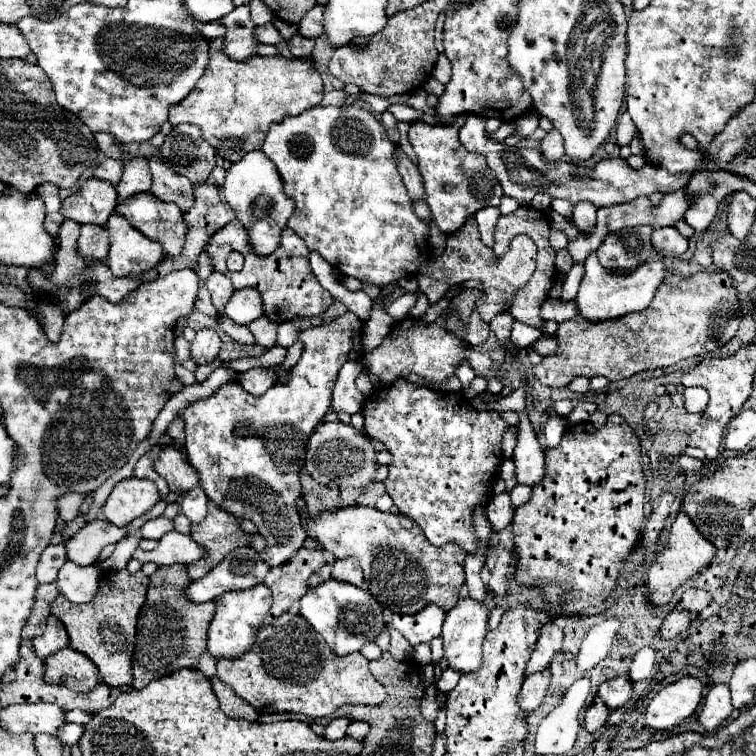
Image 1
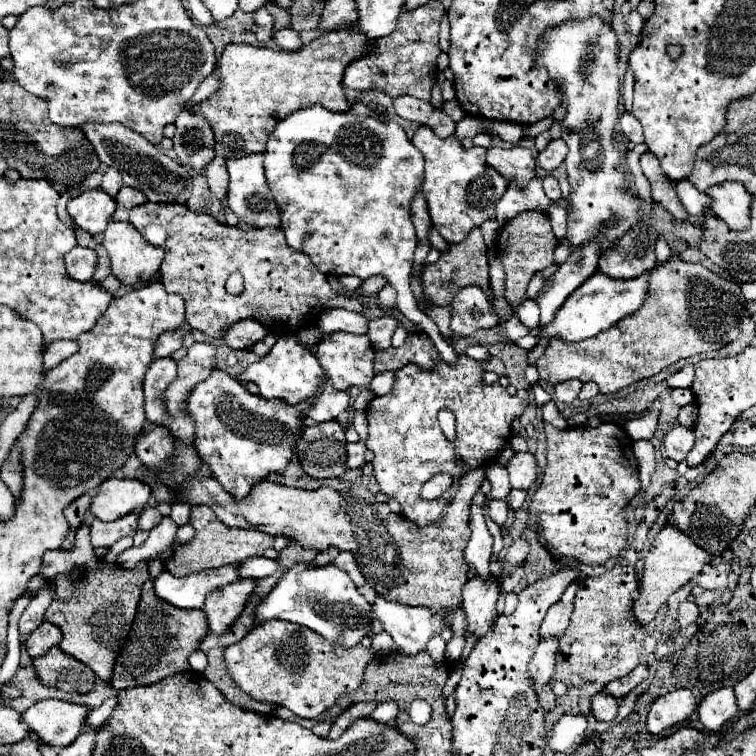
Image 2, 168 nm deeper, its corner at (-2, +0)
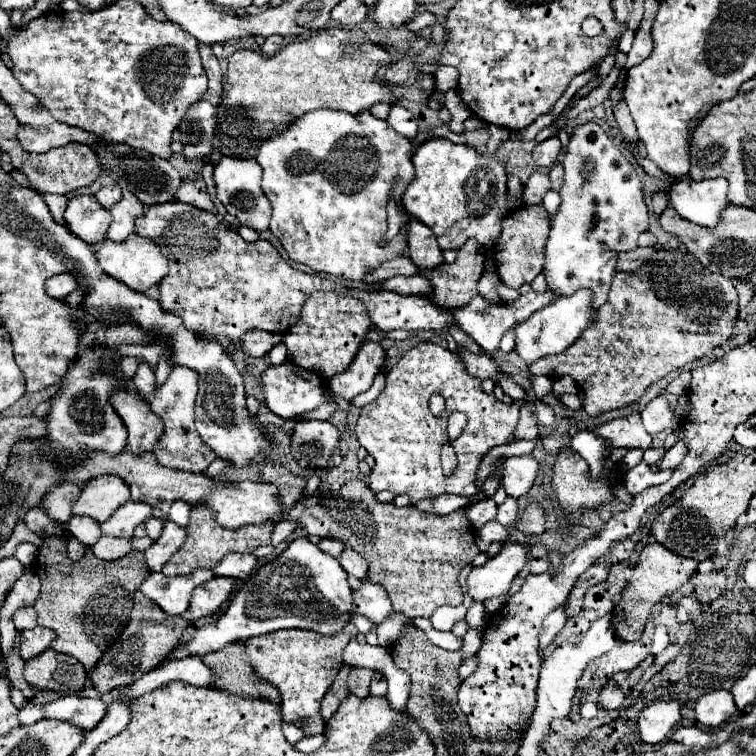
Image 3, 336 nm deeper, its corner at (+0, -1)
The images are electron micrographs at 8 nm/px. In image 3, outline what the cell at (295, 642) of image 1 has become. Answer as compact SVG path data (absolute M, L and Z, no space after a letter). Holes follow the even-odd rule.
M352 627L352 635L348 631L340 631L340 635L316 635L312 631L300 629L284 629L272 631L266 635L258 635L244 641L248 661L262 681L276 687L282 695L282 719L286 723L294 723L296 719L306 719L306 735L316 735L320 731L320 701L336 679L342 663L342 651L350 643L352 637L358 635L358 629Z

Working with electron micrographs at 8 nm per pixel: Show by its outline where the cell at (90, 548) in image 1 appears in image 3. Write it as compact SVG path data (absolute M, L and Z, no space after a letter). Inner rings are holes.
M128 501L128 503L124 503L124 507L116 509L108 521L104 521L100 525L102 535L130 539L134 527L144 523L150 515L152 515L152 507L138 503L138 501Z

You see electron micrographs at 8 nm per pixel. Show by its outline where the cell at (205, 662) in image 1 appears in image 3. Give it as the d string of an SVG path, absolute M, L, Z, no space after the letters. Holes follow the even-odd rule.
M192 655L192 657L184 657L184 659L172 659L156 669L152 669L150 673L142 675L136 683L132 685L126 685L122 691L120 691L120 699L138 699L140 695L144 693L150 693L154 689L160 689L164 687L166 683L170 681L186 681L190 685L196 685L196 687L210 687L214 675L212 671L202 663L200 657Z

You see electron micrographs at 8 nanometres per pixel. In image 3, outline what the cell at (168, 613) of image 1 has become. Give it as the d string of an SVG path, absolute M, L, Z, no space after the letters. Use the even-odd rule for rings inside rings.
M140 589L134 593L134 611L128 627L124 633L112 643L112 647L106 651L106 655L98 661L96 669L88 673L88 677L94 681L94 687L100 693L108 693L112 689L124 687L140 679L140 675L160 667L176 647L180 647L180 637L184 629L188 627L188 621L182 617L168 617L164 611L150 599L146 599Z

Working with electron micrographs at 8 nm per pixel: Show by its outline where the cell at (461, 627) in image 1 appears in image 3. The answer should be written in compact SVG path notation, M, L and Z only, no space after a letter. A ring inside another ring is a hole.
M508 541L502 551L488 559L482 567L474 567L468 575L468 595L476 601L486 601L488 597L506 595L514 577L522 571L526 563L528 549L522 543Z

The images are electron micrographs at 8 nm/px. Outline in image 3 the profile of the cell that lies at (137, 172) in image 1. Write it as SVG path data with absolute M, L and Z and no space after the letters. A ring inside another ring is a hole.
M124 191L124 197L110 209L114 221L108 227L106 237L112 241L124 241L126 235L134 233L134 219L144 213L144 205L136 195L130 191Z

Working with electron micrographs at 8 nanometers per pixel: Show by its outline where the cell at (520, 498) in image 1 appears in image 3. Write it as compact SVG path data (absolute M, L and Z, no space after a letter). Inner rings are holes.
M506 497L506 501L498 507L496 521L500 521L506 527L510 527L510 525L514 525L516 517L518 517L518 501L514 497Z

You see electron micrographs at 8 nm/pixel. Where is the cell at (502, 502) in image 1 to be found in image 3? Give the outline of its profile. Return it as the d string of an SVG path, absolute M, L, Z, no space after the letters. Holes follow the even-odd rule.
M488 497L488 499L484 499L484 501L476 501L474 505L468 505L466 511L468 511L468 521L472 523L472 527L474 527L474 529L480 529L484 523L496 519L498 505L494 503L492 497Z

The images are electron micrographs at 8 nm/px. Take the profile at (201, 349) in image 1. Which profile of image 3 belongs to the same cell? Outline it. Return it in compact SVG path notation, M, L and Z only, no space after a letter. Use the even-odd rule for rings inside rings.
M176 365L176 367L172 367L172 373L166 379L166 383L156 389L150 409L164 421L164 435L160 437L160 441L154 447L158 461L166 467L172 467L172 469L202 473L216 459L216 455L206 447L206 443L200 439L198 431L194 429L196 393L198 393L198 371L194 371L190 367Z

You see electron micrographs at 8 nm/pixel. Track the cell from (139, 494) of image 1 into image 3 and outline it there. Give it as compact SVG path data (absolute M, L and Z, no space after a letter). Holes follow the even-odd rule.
M104 475L90 479L76 501L74 515L88 515L98 523L104 523L118 507L130 501L130 489L120 477Z

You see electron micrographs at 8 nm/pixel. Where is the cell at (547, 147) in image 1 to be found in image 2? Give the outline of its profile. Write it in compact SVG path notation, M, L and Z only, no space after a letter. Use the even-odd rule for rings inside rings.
M558 138L558 140L552 140L544 150L540 150L540 152L538 152L536 162L538 162L538 166L540 166L540 168L544 168L544 170L548 170L548 172L550 172L550 170L558 168L558 166L564 162L566 152L568 152L566 144Z

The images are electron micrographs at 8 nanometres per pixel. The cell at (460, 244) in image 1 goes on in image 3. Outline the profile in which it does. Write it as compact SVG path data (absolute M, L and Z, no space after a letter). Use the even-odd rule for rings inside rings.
M468 239L458 249L454 263L442 263L428 271L432 283L432 301L442 309L460 309L476 295L476 283L484 273L484 248L476 239Z

